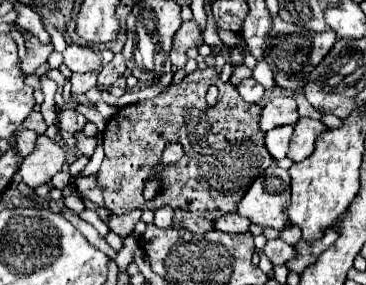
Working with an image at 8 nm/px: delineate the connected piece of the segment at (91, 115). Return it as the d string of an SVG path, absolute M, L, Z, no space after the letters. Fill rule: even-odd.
M79 105L76 107L76 111L83 114L87 120L94 123L98 131L102 134L105 129L107 121L101 116L101 114L95 108L89 108L85 105Z

